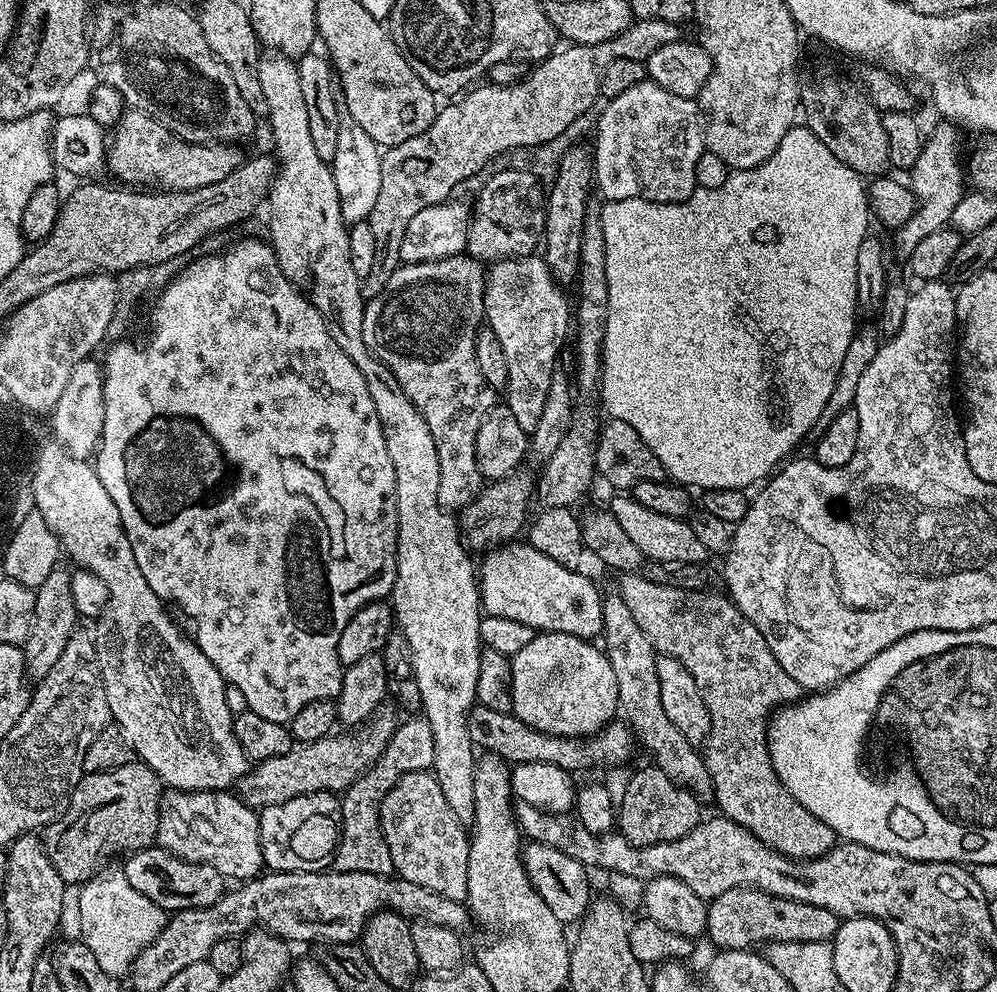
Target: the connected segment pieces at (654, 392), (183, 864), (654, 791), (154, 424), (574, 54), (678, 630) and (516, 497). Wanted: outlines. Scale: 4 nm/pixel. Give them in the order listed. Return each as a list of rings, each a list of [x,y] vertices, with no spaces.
[[[794,126],[788,131],[786,138],[782,138],[782,142],[778,142],[778,150],[774,150],[774,154],[770,154],[770,158],[766,162],[762,162],[753,168],[729,171],[726,182],[722,186],[715,187],[714,189],[697,187],[692,196],[686,198],[681,204],[659,204],[658,202],[650,202],[649,200],[630,198],[629,200],[610,200],[603,206],[605,208],[601,207],[599,213],[602,238],[606,242],[608,309],[606,310],[606,318],[604,319],[604,350],[600,353],[599,403],[602,405],[602,408],[602,403],[604,403],[604,408],[608,411],[607,415],[611,419],[626,422],[630,426],[634,426],[634,430],[638,430],[642,442],[646,442],[646,446],[650,446],[650,450],[654,450],[658,462],[662,462],[665,473],[675,483],[683,484],[692,490],[697,490],[696,488],[700,488],[699,490],[707,490],[709,488],[717,488],[718,490],[742,488],[748,490],[751,489],[751,484],[757,483],[756,485],[759,485],[765,478],[773,475],[777,465],[787,461],[795,453],[792,451],[795,450],[796,443],[812,427],[817,427],[820,424],[822,410],[826,406],[830,394],[834,394],[834,382],[838,382],[838,370],[842,370],[842,358],[846,358],[846,346],[850,346],[852,337],[857,331],[856,312],[858,313],[858,305],[856,303],[856,291],[858,290],[858,246],[862,246],[864,237],[869,235],[870,232],[870,228],[868,228],[870,209],[865,181],[854,170],[850,170],[850,166],[846,166],[846,162],[834,158],[834,154],[830,154],[830,150],[826,150],[826,146],[822,146],[822,142],[818,142],[818,138],[808,127]]]
[[[159,846],[133,852],[125,860],[128,861],[122,865],[122,871],[126,882],[130,882],[130,886],[134,886],[138,894],[146,894],[150,902],[154,902],[169,914],[184,912],[187,908],[210,906],[218,902],[218,898],[226,891],[226,877],[218,874],[214,866],[183,860]]]
[[[640,768],[628,780],[624,793],[618,796],[618,831],[629,844],[650,846],[682,838],[702,819],[701,801],[680,784],[676,784],[660,768]]]
[[[240,240],[228,249],[215,254],[201,255],[201,260],[193,259],[172,280],[168,281],[155,297],[156,305],[152,308],[152,333],[148,341],[139,348],[136,344],[116,342],[111,345],[108,357],[103,357],[104,369],[104,405],[106,414],[102,422],[102,438],[94,457],[94,467],[102,486],[106,486],[106,494],[114,498],[114,506],[118,506],[118,514],[122,518],[122,526],[126,530],[126,538],[130,542],[130,550],[134,550],[134,562],[138,562],[138,570],[142,570],[142,578],[150,582],[150,590],[158,594],[160,599],[169,605],[177,604],[186,615],[192,619],[196,627],[194,639],[196,645],[214,662],[218,674],[223,678],[229,689],[240,691],[244,699],[243,707],[247,711],[258,714],[258,718],[287,725],[310,702],[332,700],[340,693],[344,668],[338,658],[338,638],[342,638],[342,630],[346,630],[346,622],[354,613],[375,600],[384,600],[391,593],[396,577],[396,491],[394,490],[394,462],[390,462],[390,450],[386,450],[386,438],[382,434],[382,426],[378,422],[378,410],[374,410],[374,398],[370,398],[370,390],[366,386],[366,378],[362,378],[362,370],[338,350],[334,338],[330,338],[330,330],[326,330],[326,322],[318,314],[311,299],[303,291],[295,292],[289,277],[280,269],[276,253],[272,251],[271,243],[260,240]]]
[[[633,19],[631,26],[626,30],[622,30],[614,38],[610,38],[606,42],[598,42],[597,44],[573,44],[569,43],[568,48],[561,47],[559,50],[553,51],[552,55],[547,56],[544,60],[539,61],[535,65],[536,68],[527,73],[523,78],[516,81],[515,84],[507,84],[506,86],[498,86],[497,84],[490,84],[487,82],[481,83],[479,86],[473,87],[471,90],[465,91],[463,95],[456,100],[453,104],[448,104],[437,111],[434,122],[429,128],[426,129],[422,134],[418,134],[414,138],[410,138],[406,142],[401,144],[395,144],[393,148],[387,149],[381,155],[380,161],[382,162],[382,187],[378,189],[378,202],[374,202],[374,210],[368,215],[366,223],[370,226],[370,230],[374,230],[374,266],[370,266],[370,274],[366,274],[366,278],[360,285],[360,292],[366,298],[376,298],[379,297],[380,291],[386,286],[386,282],[390,282],[390,278],[394,274],[394,270],[401,263],[401,258],[399,256],[399,246],[402,243],[402,236],[406,231],[406,226],[410,223],[410,218],[414,217],[414,214],[418,214],[420,210],[425,210],[428,206],[434,206],[435,204],[440,204],[447,201],[452,191],[459,186],[463,180],[468,180],[471,178],[475,172],[480,172],[488,163],[491,162],[495,156],[500,156],[503,152],[508,152],[511,148],[527,148],[527,150],[533,150],[539,147],[540,144],[549,142],[552,138],[562,134],[563,131],[569,130],[573,127],[572,123],[575,122],[579,116],[584,116],[592,108],[592,103],[600,96],[600,88],[602,92],[602,73],[609,69],[612,64],[616,63],[618,58],[626,58],[629,61],[647,61],[648,56],[654,54],[659,47],[666,46],[667,43],[674,43],[681,39],[682,34],[681,25],[671,24],[670,22],[654,22],[653,20],[637,20]]]
[[[624,574],[619,577],[618,591],[626,602],[630,614],[634,614],[634,622],[642,626],[642,634],[650,638],[661,656],[678,658],[686,670],[694,677],[698,685],[698,694],[702,694],[702,702],[706,702],[706,710],[710,710],[710,734],[703,745],[704,764],[712,779],[714,804],[717,804],[719,815],[733,820],[750,830],[766,846],[784,856],[791,856],[794,860],[813,860],[815,856],[826,854],[838,843],[838,837],[826,822],[814,818],[790,790],[778,778],[772,765],[770,750],[768,749],[768,722],[777,708],[785,704],[795,704],[801,699],[802,689],[782,666],[778,666],[778,658],[766,646],[766,638],[738,610],[738,606],[723,591],[686,590],[674,586],[662,586],[658,582],[649,580],[644,574]]]
[[[517,470],[506,478],[489,481],[479,494],[459,511],[458,523],[461,535],[469,549],[482,550],[507,543],[525,527],[526,510],[531,507],[535,495],[535,477],[525,470]]]

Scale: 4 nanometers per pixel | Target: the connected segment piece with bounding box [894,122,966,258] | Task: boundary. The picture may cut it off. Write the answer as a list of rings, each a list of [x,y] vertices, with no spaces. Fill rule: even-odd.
[[[940,122],[940,125],[937,126],[936,129],[931,133],[930,131],[927,133],[926,139],[924,141],[924,149],[922,150],[922,154],[918,154],[918,162],[914,162],[914,166],[910,170],[910,176],[912,176],[912,180],[910,179],[910,187],[914,195],[916,195],[917,206],[914,210],[914,214],[910,218],[910,222],[906,222],[900,228],[895,229],[894,236],[896,236],[896,248],[901,252],[901,257],[908,257],[910,253],[914,250],[914,246],[918,246],[918,242],[922,242],[922,238],[926,238],[926,234],[934,234],[934,230],[938,230],[939,228],[949,227],[950,221],[952,219],[952,215],[954,214],[954,206],[958,206],[958,202],[963,198],[966,191],[966,168],[962,163],[962,156],[960,160],[960,136],[961,133],[958,131],[957,125],[949,124],[947,122]]]

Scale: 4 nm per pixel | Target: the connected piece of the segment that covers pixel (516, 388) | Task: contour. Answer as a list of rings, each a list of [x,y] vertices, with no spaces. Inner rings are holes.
[[[543,255],[517,256],[515,258],[500,258],[493,268],[486,272],[484,285],[484,320],[498,338],[502,350],[506,354],[506,370],[508,371],[508,387],[506,403],[510,414],[518,418],[518,426],[531,434],[534,426],[538,426],[538,418],[542,418],[542,406],[546,406],[546,394],[550,394],[550,378],[558,366],[556,355],[564,344],[564,339],[570,336],[570,304],[564,297],[565,289],[557,284],[547,268]]]

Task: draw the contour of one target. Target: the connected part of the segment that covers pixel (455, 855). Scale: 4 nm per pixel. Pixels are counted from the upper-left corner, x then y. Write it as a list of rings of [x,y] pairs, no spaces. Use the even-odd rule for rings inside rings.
[[[431,771],[406,774],[396,783],[380,807],[380,825],[399,879],[441,892],[451,900],[467,901],[469,833],[450,810]]]

